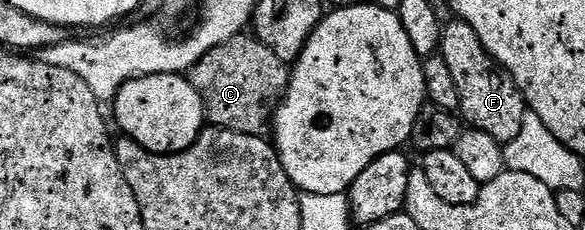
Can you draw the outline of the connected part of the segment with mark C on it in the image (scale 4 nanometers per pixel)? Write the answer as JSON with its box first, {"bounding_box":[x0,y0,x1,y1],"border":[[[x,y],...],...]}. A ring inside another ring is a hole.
{"bounding_box":[189,32,291,134],"border":[[[240,32],[233,40],[225,40],[225,44],[217,44],[189,71],[193,88],[197,88],[197,96],[203,101],[203,112],[211,126],[219,126],[223,130],[232,130],[242,134],[264,133],[263,129],[272,125],[275,109],[283,101],[287,93],[287,82],[291,78],[288,63],[282,62],[277,52],[269,52],[265,44],[247,32]]]}

